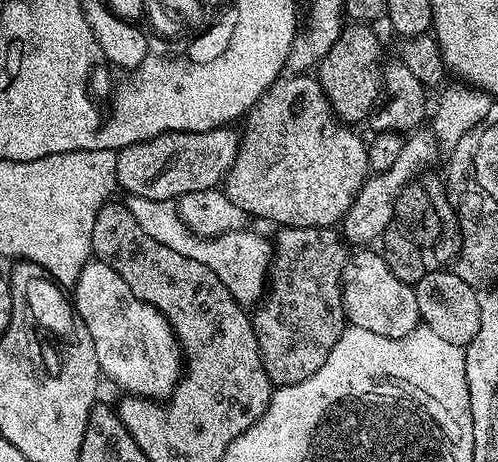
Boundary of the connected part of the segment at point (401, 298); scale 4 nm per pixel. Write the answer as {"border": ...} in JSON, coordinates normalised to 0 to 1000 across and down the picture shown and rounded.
{"border":[[[713,539],[699,550],[689,578],[689,680],[709,708],[741,712],[765,729],[803,734],[843,706],[837,643],[827,615],[801,608],[753,539]]]}

